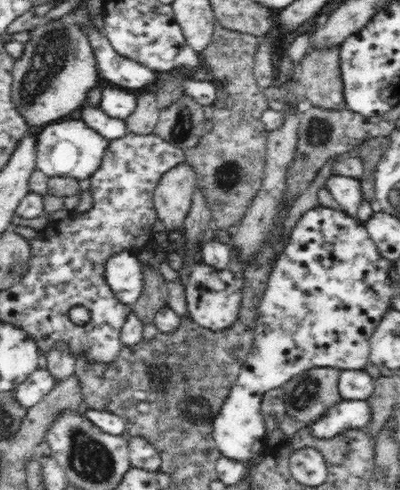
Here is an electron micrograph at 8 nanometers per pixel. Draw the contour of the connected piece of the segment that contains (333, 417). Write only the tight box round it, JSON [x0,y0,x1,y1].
[307,399,372,438]

